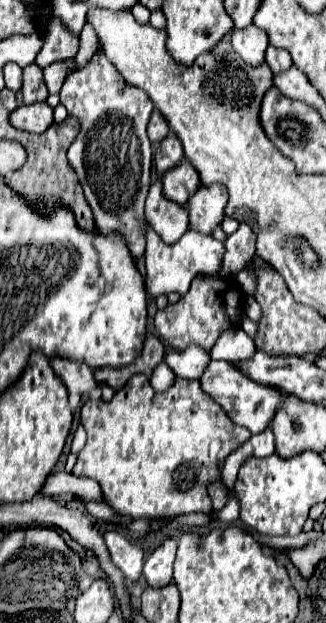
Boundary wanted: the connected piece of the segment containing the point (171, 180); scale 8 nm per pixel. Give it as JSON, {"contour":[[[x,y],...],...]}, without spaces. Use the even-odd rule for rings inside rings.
{"contour":[[[183,159],[183,163],[179,163],[177,167],[169,169],[163,175],[163,193],[167,199],[185,205],[189,201],[189,197],[201,187],[201,179],[197,175],[197,169],[193,165],[189,165],[187,159]]]}

